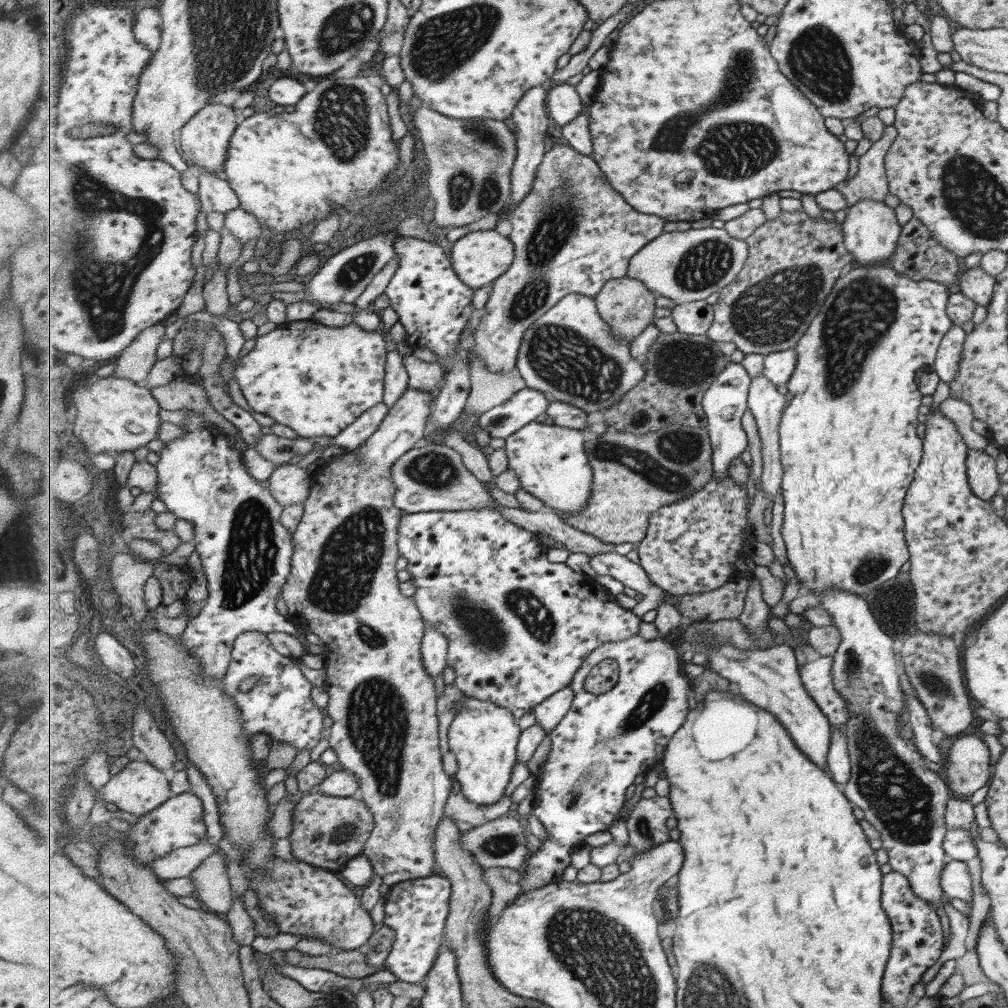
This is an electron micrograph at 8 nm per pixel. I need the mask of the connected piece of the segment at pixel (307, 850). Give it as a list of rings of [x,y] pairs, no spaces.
[[[315,791],[296,804],[295,832],[289,838],[294,844],[293,855],[315,867],[333,872],[341,871],[353,858],[364,852],[375,825],[374,813],[371,812],[369,804],[359,796],[327,796]]]

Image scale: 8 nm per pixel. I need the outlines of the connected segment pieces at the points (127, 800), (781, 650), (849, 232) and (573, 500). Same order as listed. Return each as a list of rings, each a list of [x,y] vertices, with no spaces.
[[[142,758],[131,761],[119,774],[112,776],[105,786],[97,790],[96,794],[97,799],[102,799],[107,804],[113,802],[118,810],[138,817],[157,810],[171,797],[170,781],[165,778],[165,774]]]
[[[732,642],[712,644],[710,650],[707,650],[708,666],[728,678],[736,691],[741,693],[748,702],[774,714],[810,760],[826,770],[827,751],[832,733],[831,724],[807,692],[793,649],[787,643],[775,645],[775,648],[755,650],[742,650]]]
[[[858,200],[856,203],[849,205],[845,208],[846,215],[843,222],[840,224],[842,229],[843,240],[845,241],[846,248],[854,253],[857,265],[870,265],[886,262],[894,254],[894,248],[900,246],[898,236],[901,227],[896,221],[894,210],[887,207],[884,203],[874,200]]]
[[[531,422],[527,427],[521,428],[515,435],[505,440],[505,449],[508,454],[509,466],[518,474],[521,487],[527,493],[537,497],[543,502],[543,509],[553,510],[559,514],[575,514],[582,512],[590,503],[594,492],[594,468],[590,463],[590,456],[586,451],[586,435],[584,430],[563,428],[561,426]]]

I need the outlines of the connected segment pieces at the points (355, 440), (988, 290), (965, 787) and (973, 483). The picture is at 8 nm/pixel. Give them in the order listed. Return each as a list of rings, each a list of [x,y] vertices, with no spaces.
[[[384,402],[376,404],[354,424],[351,424],[345,431],[334,437],[333,440],[345,449],[355,450],[359,448],[379,430],[390,410],[391,406],[387,406]]]
[[[961,265],[960,269],[955,289],[970,298],[975,305],[983,305],[986,308],[993,292],[994,278],[984,273],[979,265],[969,269]]]
[[[974,733],[959,736],[953,741],[948,752],[940,773],[948,786],[949,794],[969,799],[975,790],[987,782],[987,745],[978,733]]]
[[[968,449],[964,462],[966,479],[973,496],[989,502],[999,489],[999,476],[995,472],[995,455],[982,450]]]

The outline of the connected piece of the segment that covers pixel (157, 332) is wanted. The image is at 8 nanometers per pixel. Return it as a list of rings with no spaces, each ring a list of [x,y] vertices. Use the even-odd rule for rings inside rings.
[[[161,323],[146,328],[119,357],[115,377],[143,384],[155,367],[157,350],[165,339],[165,326]]]

